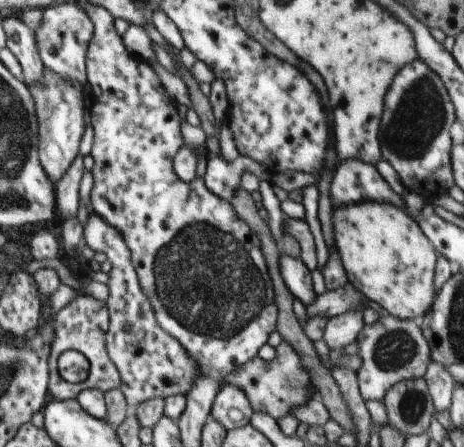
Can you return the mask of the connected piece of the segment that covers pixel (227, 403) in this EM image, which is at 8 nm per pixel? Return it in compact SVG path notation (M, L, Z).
M225 384L217 392L210 418L229 431L249 424L253 412L245 393L235 385Z

